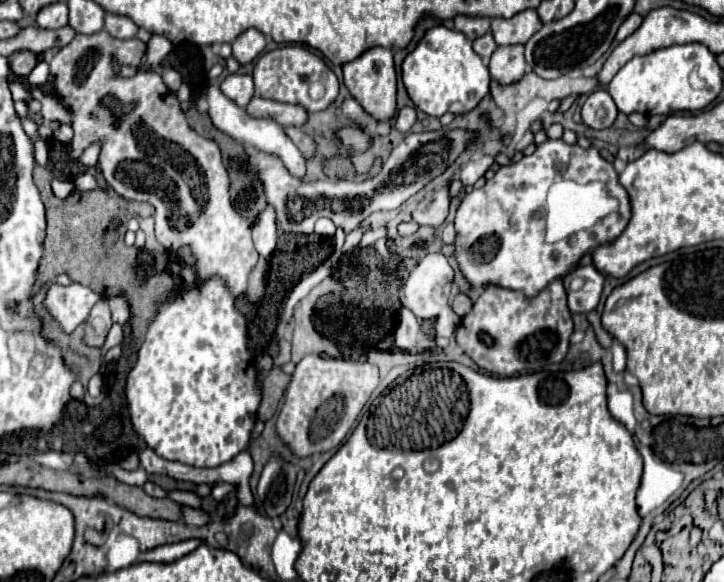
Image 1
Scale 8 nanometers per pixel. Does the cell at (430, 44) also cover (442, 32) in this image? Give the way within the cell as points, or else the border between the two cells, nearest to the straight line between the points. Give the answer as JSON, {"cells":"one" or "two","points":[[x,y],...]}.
{"cells":"one","points":[[436,38]]}

